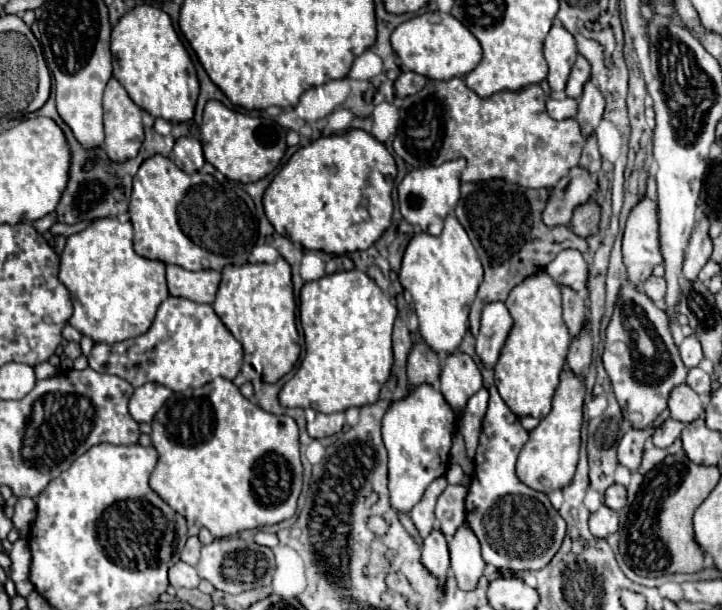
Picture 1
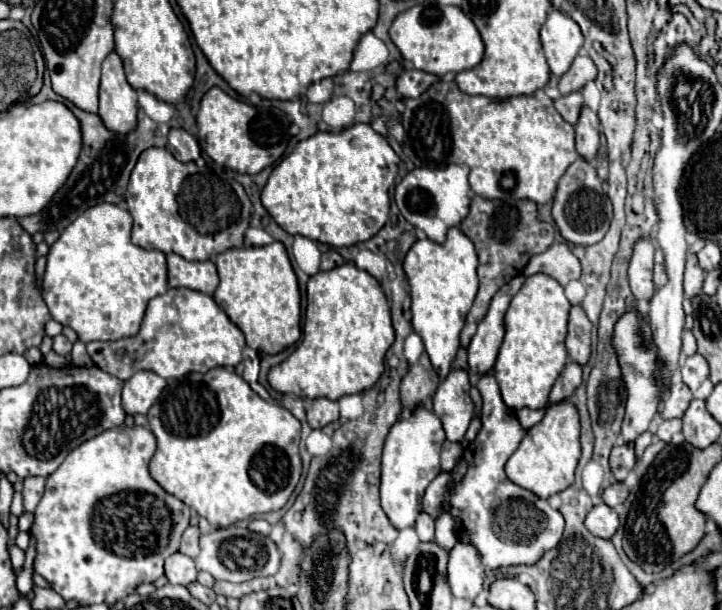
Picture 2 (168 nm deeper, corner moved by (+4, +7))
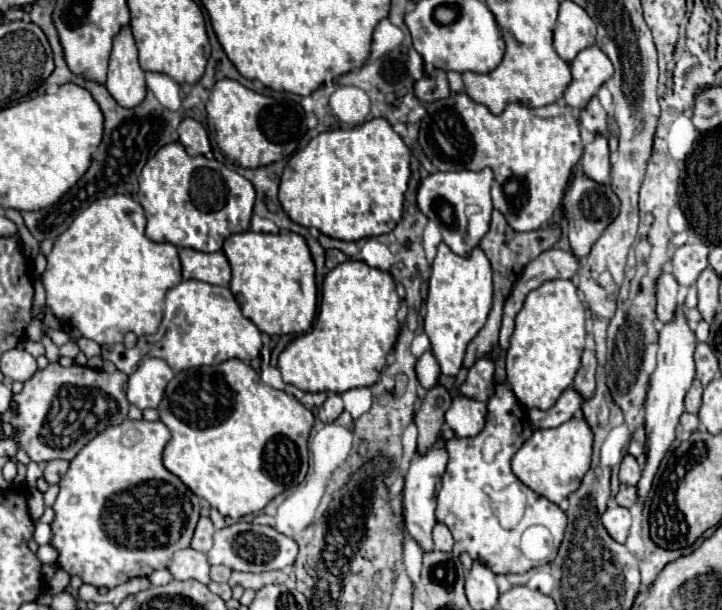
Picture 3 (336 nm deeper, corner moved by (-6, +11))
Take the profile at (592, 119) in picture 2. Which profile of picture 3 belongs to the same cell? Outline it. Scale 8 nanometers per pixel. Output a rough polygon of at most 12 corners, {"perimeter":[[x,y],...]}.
{"perimeter":[[597,135],[581,157],[585,177],[609,185],[607,137]]}

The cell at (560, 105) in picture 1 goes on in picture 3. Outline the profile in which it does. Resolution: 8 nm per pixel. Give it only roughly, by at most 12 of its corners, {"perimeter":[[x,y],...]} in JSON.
{"perimeter":[[597,97],[579,113],[591,135],[607,135],[607,113]]}

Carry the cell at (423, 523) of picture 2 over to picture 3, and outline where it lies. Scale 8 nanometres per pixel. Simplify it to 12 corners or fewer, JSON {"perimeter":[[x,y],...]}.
{"perimeter":[[441,523],[433,529],[437,551],[453,549],[453,535]]}

